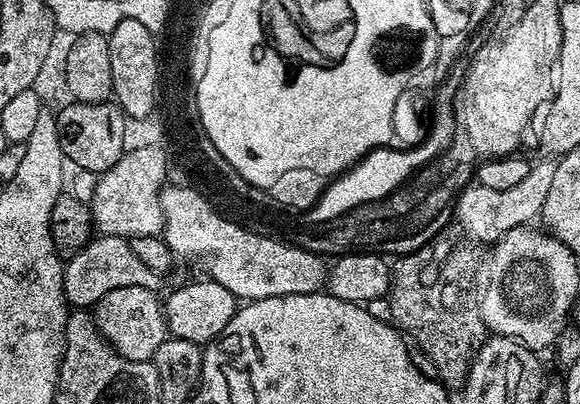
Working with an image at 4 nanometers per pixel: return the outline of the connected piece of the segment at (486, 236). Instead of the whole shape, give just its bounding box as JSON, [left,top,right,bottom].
[455,158,557,246]

